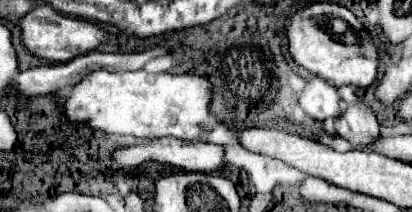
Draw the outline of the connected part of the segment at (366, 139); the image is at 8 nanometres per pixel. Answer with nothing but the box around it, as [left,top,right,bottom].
[335,104,379,150]

